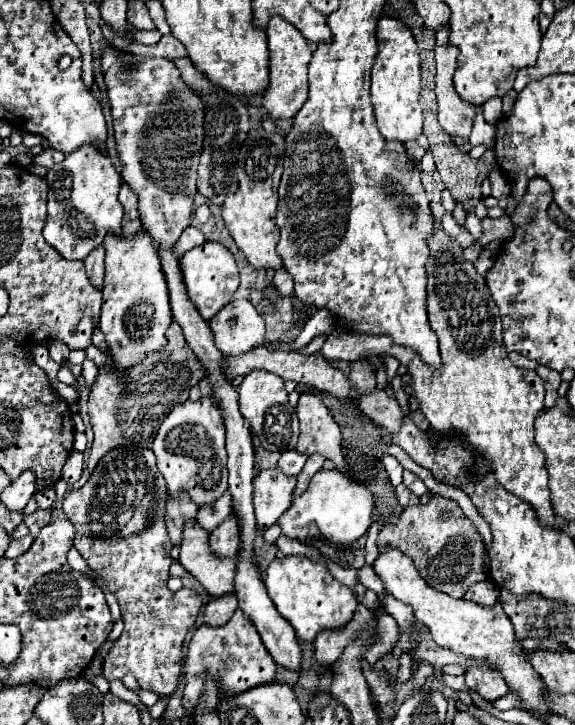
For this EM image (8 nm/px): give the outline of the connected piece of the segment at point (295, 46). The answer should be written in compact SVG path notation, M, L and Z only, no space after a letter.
M272 17L266 35L270 49L270 83L262 93L262 107L268 111L272 121L292 119L308 99L308 63L312 49L300 31L282 17Z

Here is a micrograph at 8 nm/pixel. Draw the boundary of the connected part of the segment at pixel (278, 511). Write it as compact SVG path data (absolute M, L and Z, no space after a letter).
M280 469L260 471L254 477L254 511L260 529L274 525L290 507L294 485L296 477L284 475Z

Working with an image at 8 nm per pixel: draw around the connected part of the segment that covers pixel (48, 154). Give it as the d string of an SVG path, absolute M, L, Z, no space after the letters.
M44 149L40 155L34 157L34 163L38 165L44 165L44 167L52 167L56 163L60 163L64 159L64 153L56 151L56 149Z

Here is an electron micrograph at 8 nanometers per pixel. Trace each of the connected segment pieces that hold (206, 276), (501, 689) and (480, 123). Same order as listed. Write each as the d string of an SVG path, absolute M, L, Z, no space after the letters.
M206 241L194 249L190 249L188 253L184 253L180 257L180 271L182 271L182 281L186 285L186 293L190 297L190 301L196 305L198 313L210 321L234 295L234 291L240 285L238 279L238 269L236 269L236 261L232 257L232 253L220 245L220 243L212 243Z
M488 665L468 669L466 671L466 685L468 685L468 689L478 691L488 701L496 701L496 699L508 695L508 691L510 691L508 685L504 683L504 677Z
M474 105L476 107L476 119L474 119L474 127L472 127L472 133L470 133L470 145L478 145L480 141L494 141L494 135L496 135L496 129L494 125L486 123L484 115L482 115L482 105Z

